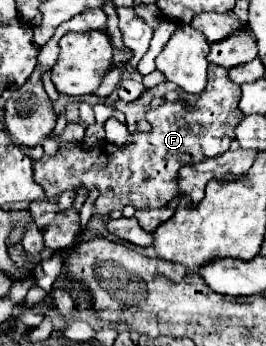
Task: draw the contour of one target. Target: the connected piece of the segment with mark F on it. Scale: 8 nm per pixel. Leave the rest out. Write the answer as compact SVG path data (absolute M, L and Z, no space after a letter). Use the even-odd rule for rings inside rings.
M211 64L209 74L211 78L205 86L205 92L185 98L185 102L191 102L191 108L185 108L183 102L167 100L161 102L157 108L151 106L153 96L167 96L167 92L171 90L169 86L179 90L171 82L163 82L153 90L147 90L143 98L135 102L119 100L115 108L125 114L127 128L133 134L133 144L115 146L111 142L99 142L91 150L83 150L81 144L65 144L57 150L57 154L43 154L43 158L33 164L35 182L43 188L45 202L33 202L29 206L29 212L39 232L43 234L43 242L47 248L61 250L79 242L79 214L71 208L63 216L63 212L57 210L57 200L65 190L75 190L79 186L85 186L87 190L99 188L99 198L95 200L99 214L121 210L127 204L137 210L163 208L179 192L177 174L181 166L203 162L229 150L229 144L235 138L235 126L243 120L243 112L239 112L237 108L241 88L239 84L229 80L225 68ZM143 118L153 126L149 134L139 134L135 130L135 124Z

